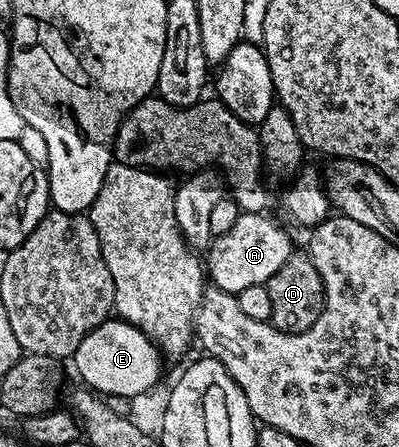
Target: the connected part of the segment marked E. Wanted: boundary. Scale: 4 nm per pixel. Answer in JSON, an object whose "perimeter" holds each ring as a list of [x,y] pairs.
{"perimeter":[[[116,316],[87,332],[71,359],[71,365],[88,389],[102,396],[110,394],[127,399],[140,398],[152,391],[149,389],[161,378],[161,362],[163,355],[155,343],[142,330]]]}

